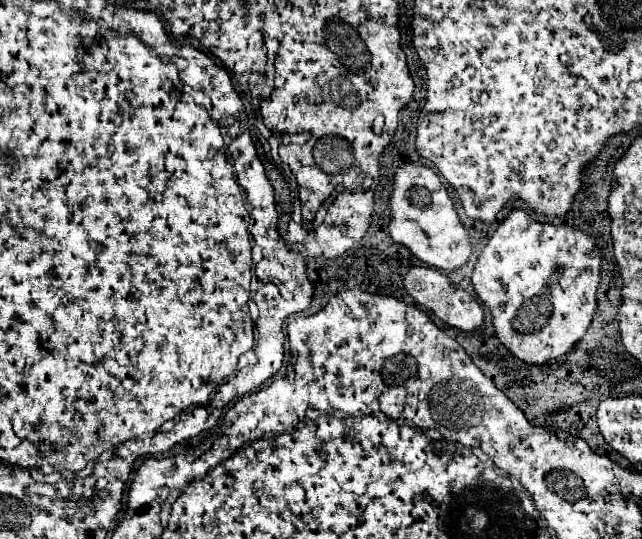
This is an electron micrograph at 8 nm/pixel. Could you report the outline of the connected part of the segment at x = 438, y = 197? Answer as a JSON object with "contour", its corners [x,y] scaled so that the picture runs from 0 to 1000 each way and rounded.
{"contour":[[[631,302],[631,310],[621,310],[606,377],[609,440],[640,462],[650,481],[690,503],[709,503],[731,484],[737,469],[731,429],[718,414],[709,373],[702,369],[696,347],[687,340],[674,314],[650,302]]]}

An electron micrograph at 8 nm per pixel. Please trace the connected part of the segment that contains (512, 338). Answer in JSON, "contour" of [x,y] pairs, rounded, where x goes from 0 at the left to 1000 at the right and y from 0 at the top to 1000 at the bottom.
{"contour":[[[796,388],[793,399],[787,403],[783,414],[777,414],[774,429],[765,436],[759,458],[752,462],[752,469],[746,473],[743,481],[743,492],[740,492],[740,503],[737,503],[737,532],[746,547],[749,558],[755,558],[755,566],[762,570],[765,584],[768,584],[768,607],[771,607],[771,618],[777,625],[777,633],[812,670],[818,673],[833,673],[833,677],[846,677],[852,673],[855,666],[871,666],[877,662],[880,655],[886,655],[896,636],[914,618],[914,610],[921,607],[921,592],[927,584],[927,573],[930,573],[930,536],[933,536],[933,525],[936,525],[936,484],[939,484],[939,473],[936,466],[930,462],[930,451],[921,436],[908,432],[905,425],[893,421],[893,417],[849,417],[849,414],[836,414],[833,406],[824,403],[824,395],[818,388]]]}

